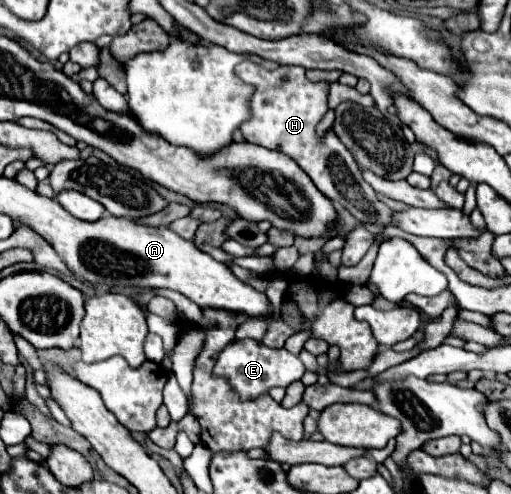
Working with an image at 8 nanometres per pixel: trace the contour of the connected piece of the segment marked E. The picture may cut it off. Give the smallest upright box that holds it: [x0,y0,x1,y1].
[213,340,305,400]

